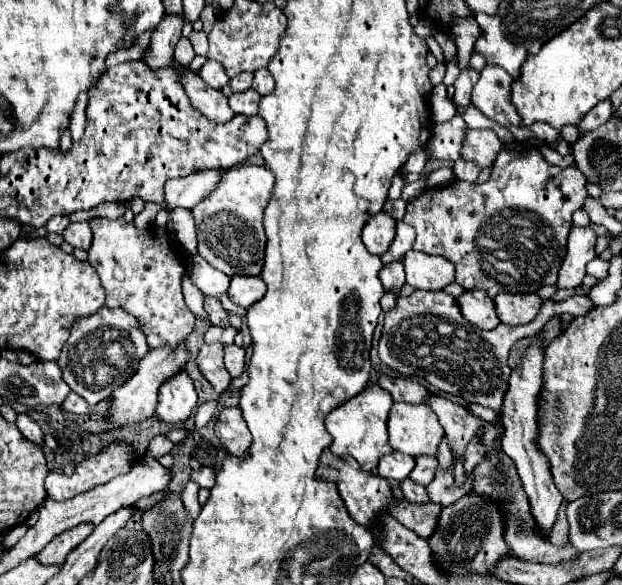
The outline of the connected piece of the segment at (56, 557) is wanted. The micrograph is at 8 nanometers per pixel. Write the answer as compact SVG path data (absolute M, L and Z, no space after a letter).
M81 523L79 527L73 527L61 535L57 535L41 553L37 553L37 559L45 565L59 565L65 561L71 549L75 549L83 539L87 539L93 531L93 523Z

